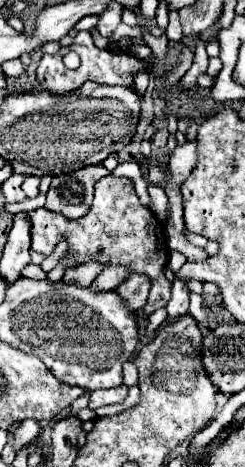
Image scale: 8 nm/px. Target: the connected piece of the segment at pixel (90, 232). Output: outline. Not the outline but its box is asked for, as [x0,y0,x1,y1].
[29,176,171,316]

